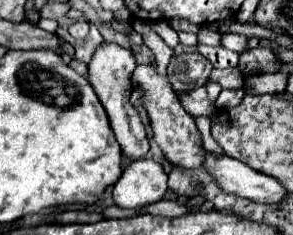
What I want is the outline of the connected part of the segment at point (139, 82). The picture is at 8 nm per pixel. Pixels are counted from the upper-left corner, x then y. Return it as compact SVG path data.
M136 20L132 27L142 36L144 44L151 46L156 61L156 68L141 66L141 68L135 68L135 72L131 76L131 88L141 92L141 102L143 102L143 108L147 110L151 130L155 134L153 138L155 138L155 142L159 144L159 148L163 150L165 158L171 164L177 164L177 166L183 166L183 168L199 168L201 162L203 162L203 150L199 146L201 144L201 134L195 126L193 116L189 116L183 110L181 102L175 98L173 88L171 88L171 84L167 80L167 74L165 74L165 68L167 68L167 64L173 56L173 50L169 50L169 46L151 30L148 22Z

